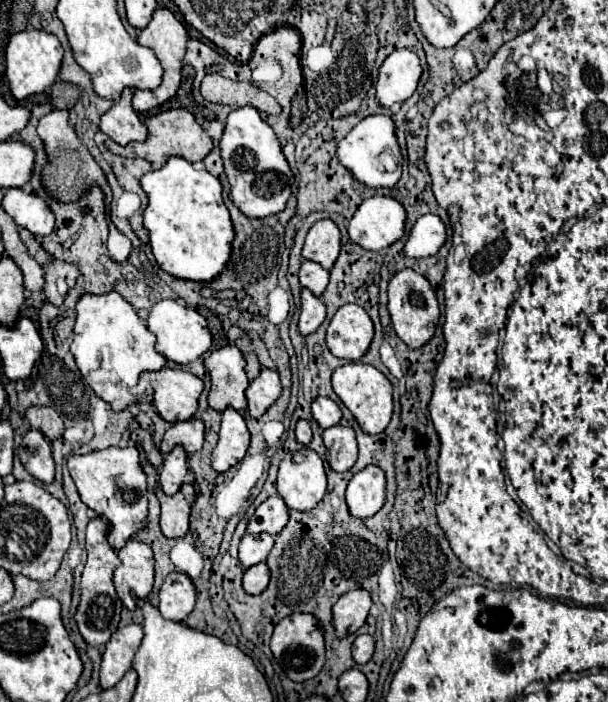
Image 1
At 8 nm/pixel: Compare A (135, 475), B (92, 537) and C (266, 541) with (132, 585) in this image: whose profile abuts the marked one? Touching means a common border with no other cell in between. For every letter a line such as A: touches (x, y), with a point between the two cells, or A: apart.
A: touches (125, 543)
B: touches (113, 580)
C: apart

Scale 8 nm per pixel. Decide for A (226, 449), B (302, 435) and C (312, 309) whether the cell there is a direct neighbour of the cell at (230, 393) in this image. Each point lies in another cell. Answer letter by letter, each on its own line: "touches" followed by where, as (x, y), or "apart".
A: touches (233, 409)
B: apart
C: apart

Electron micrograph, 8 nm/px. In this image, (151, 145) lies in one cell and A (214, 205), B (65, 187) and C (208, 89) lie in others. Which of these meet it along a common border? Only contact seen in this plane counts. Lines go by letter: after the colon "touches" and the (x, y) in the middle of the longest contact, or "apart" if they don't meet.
A: touches (179, 157)
B: apart
C: apart

